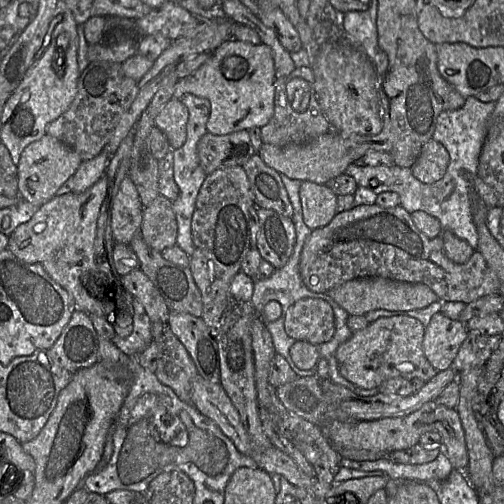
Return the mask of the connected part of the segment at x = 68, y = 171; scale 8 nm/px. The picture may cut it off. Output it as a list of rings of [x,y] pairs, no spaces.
[[[45,134],[30,143],[22,151],[17,166],[17,188],[19,198],[41,206],[53,198],[58,189],[76,172],[81,165],[79,154],[60,140]]]

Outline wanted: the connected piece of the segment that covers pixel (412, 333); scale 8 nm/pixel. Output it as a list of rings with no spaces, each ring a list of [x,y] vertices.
[[[410,316],[382,317],[351,335],[336,350],[340,374],[363,389],[379,389],[388,379],[402,377],[419,378],[429,382],[438,371],[424,354],[423,339],[426,328]]]

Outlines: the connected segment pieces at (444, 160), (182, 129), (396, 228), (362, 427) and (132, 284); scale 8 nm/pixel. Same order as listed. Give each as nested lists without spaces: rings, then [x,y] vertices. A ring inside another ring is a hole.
[[[431,139],[423,144],[420,155],[410,169],[413,176],[420,182],[433,184],[444,176],[449,161],[446,148]]]
[[[176,97],[169,100],[155,117],[155,126],[166,135],[172,150],[185,143],[188,117],[187,107]]]
[[[375,203],[338,212],[328,225],[312,230],[301,252],[299,271],[305,286],[316,293],[327,293],[352,279],[385,278],[405,283],[425,284],[435,292],[438,301],[459,301],[468,304],[480,297],[497,294],[500,289],[497,275],[487,265],[480,252],[474,251],[464,264],[454,263],[444,253],[441,235],[432,239],[425,236],[414,225],[411,215],[402,206],[382,208]]]
[[[434,400],[403,417],[383,418],[374,421],[333,421],[326,425],[326,437],[333,447],[380,450],[392,453],[406,450],[419,444],[420,437],[428,431],[437,431],[442,437],[442,451],[449,458],[454,469],[466,471],[469,458],[464,428],[455,408],[448,408]]]
[[[139,268],[121,276],[120,286],[141,303],[151,322],[167,323],[170,310],[165,300]]]

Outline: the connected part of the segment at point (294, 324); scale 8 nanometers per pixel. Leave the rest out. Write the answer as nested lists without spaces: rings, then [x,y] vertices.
[[[301,299],[289,307],[284,327],[287,335],[294,340],[319,346],[334,336],[334,312],[331,305],[323,299]]]

